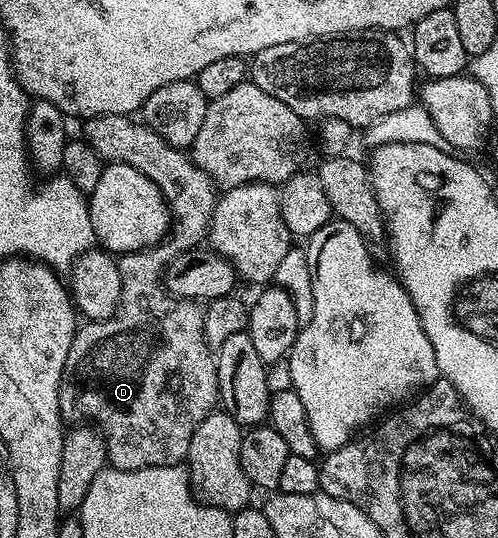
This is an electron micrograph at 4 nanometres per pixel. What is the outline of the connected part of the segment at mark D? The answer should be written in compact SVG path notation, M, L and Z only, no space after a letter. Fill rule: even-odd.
M93 115L92 118L85 120L84 126L86 126L86 132L84 132L86 143L92 145L92 149L96 149L96 153L100 153L103 161L107 164L123 163L124 165L132 165L132 169L140 169L140 173L144 173L144 177L148 177L148 181L152 181L156 185L156 189L160 189L164 201L170 207L172 222L170 230L162 242L143 251L133 251L121 256L117 260L120 281L122 282L122 304L118 306L117 315L112 319L87 322L85 325L79 326L78 330L74 332L72 349L68 349L68 361L64 361L64 373L60 377L60 413L67 424L82 425L89 421L97 426L103 437L106 438L106 458L109 466L121 471L148 469L149 467L173 467L185 460L188 453L188 445L192 445L192 433L196 433L196 425L200 425L200 421L204 421L204 417L208 417L211 411L219 406L220 396L218 394L218 364L216 362L216 355L210 344L207 343L206 334L204 333L203 304L193 299L177 299L175 295L171 295L166 289L164 276L166 266L177 255L185 251L194 250L195 247L199 246L207 238L216 202L216 188L208 177L208 173L204 173L204 169L195 167L193 159L190 158L185 150L168 145L168 141L164 141L164 137L156 134L147 123L142 122L141 118L129 115Z

